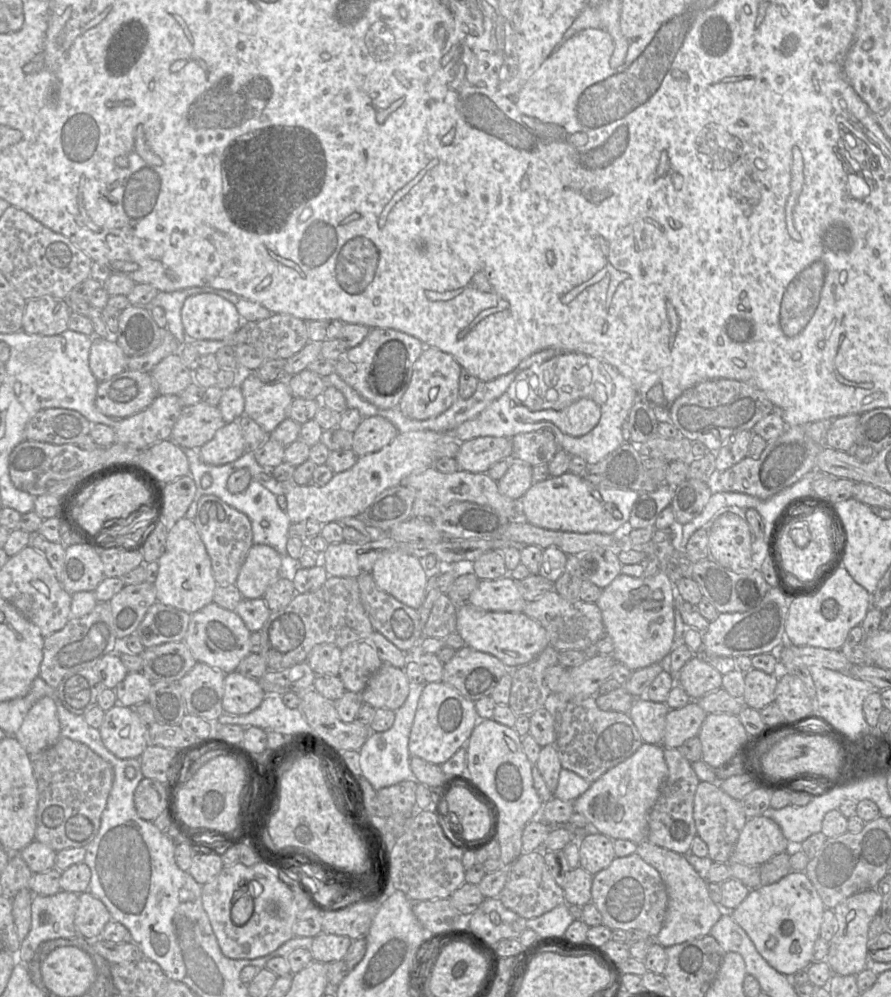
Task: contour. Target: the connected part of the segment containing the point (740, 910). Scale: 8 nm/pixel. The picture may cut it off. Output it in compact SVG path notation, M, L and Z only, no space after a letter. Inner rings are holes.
M790 871L779 881L750 889L747 897L730 912L733 920L747 933L758 953L779 973L787 976L807 969L813 961L813 949L820 937L825 906L804 871Z

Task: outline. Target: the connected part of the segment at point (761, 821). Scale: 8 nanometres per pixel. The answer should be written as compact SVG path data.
M756 816L747 819L729 862L761 866L773 856L790 851L791 847L775 821Z

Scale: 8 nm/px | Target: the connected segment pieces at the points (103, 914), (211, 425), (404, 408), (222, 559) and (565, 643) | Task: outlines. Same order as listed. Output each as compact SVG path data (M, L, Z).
M89 891L79 894L74 917L78 935L88 940L97 939L105 925L111 920L111 915L101 900Z
M201 401L182 408L170 440L183 449L199 449L225 424L218 406Z
M425 347L414 363L410 384L398 408L408 418L426 420L449 409L459 398L459 378L462 367L455 358L436 347Z
M203 495L193 519L198 534L211 560L213 577L218 586L235 584L240 568L253 545L250 519L215 495Z
M555 590L527 602L523 613L538 621L544 627L550 645L559 652L565 650L583 651L605 634L602 614L596 603L586 603L580 599L570 601L563 598Z

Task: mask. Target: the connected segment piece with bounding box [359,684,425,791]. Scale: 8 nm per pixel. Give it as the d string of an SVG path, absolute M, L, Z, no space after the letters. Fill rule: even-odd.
M410 684L409 694L404 704L395 711L395 721L392 727L383 732L371 732L359 750L362 776L368 780L376 791L402 781L414 779L414 774L410 768L408 744L418 700L424 685Z

